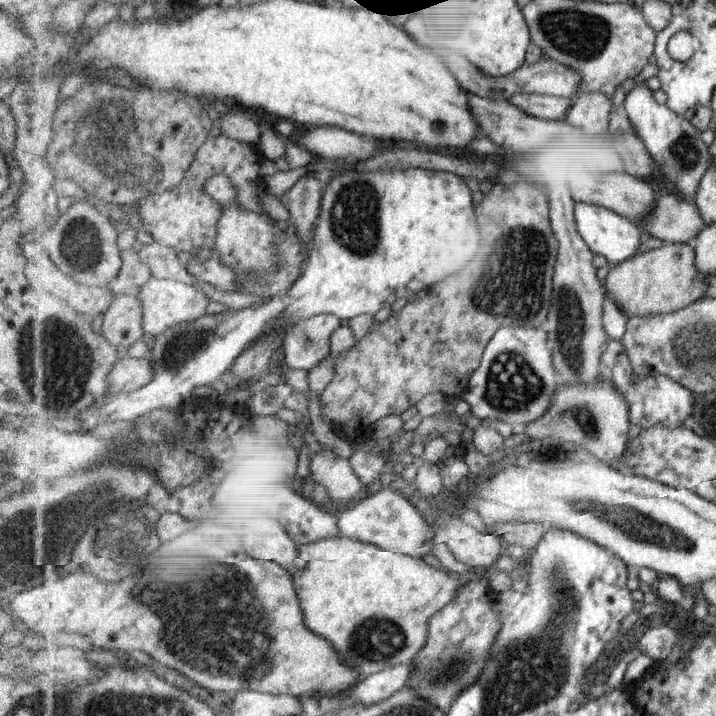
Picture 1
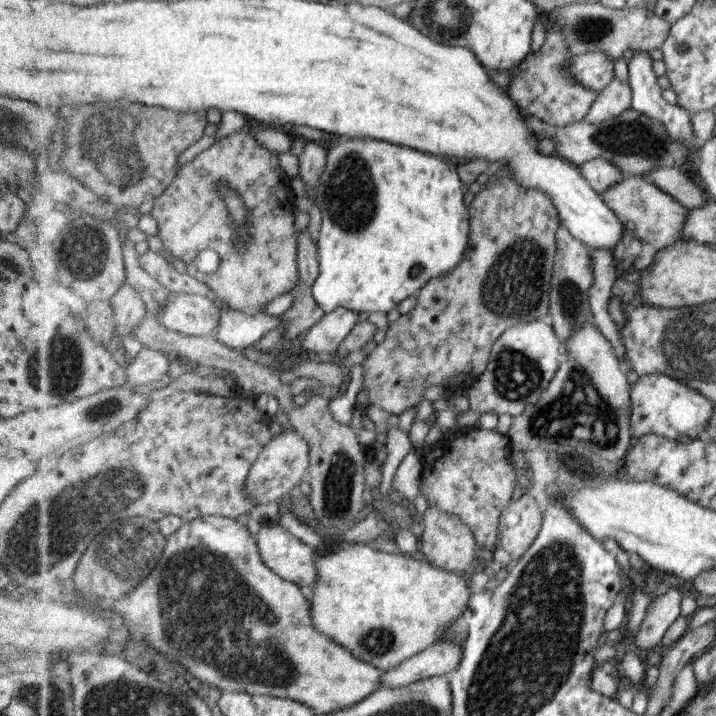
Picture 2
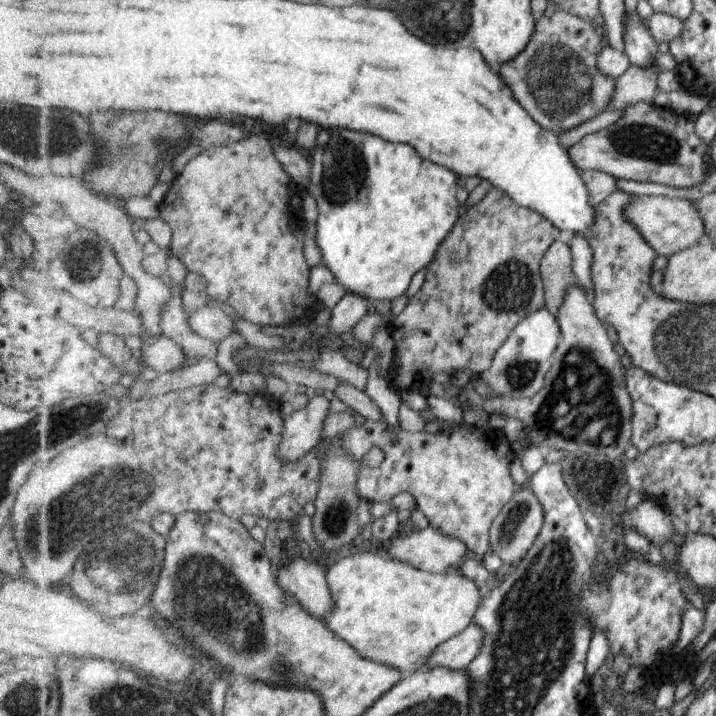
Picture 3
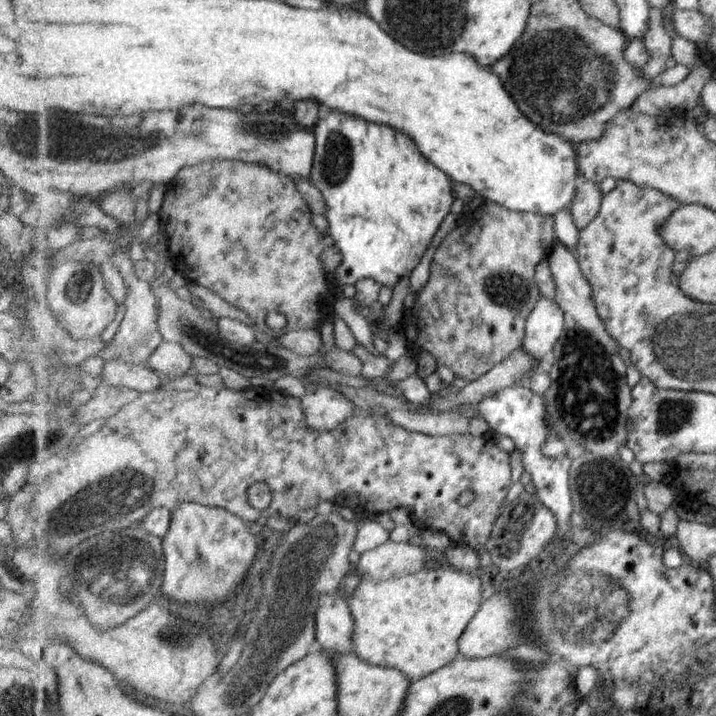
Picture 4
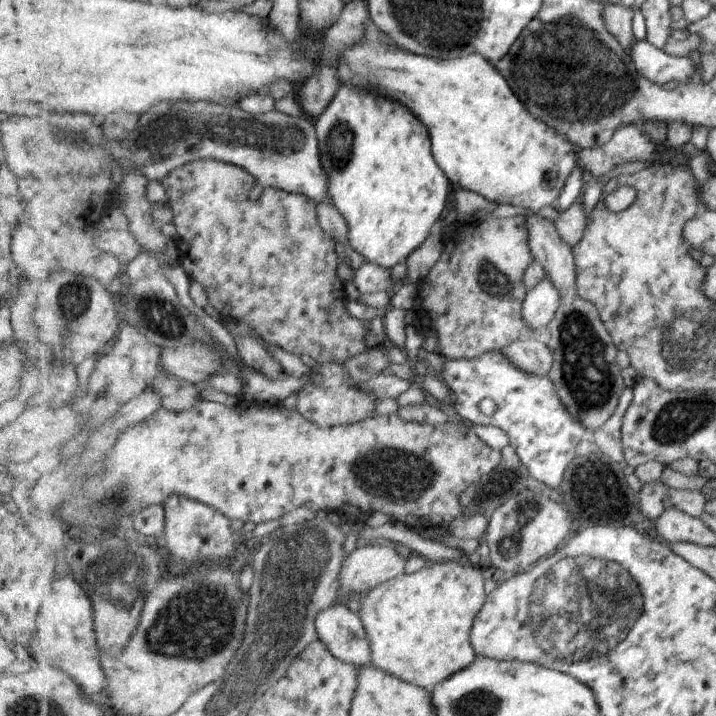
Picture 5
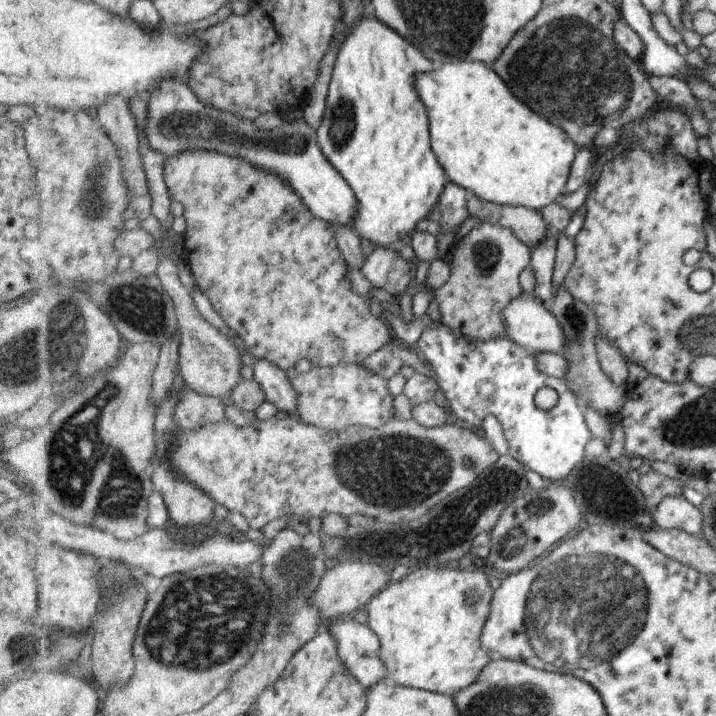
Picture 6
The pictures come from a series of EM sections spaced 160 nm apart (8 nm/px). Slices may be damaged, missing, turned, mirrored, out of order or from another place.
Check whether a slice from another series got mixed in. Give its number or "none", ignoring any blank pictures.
none

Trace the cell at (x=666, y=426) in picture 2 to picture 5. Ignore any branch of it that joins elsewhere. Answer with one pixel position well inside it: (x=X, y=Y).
(x=662, y=426)

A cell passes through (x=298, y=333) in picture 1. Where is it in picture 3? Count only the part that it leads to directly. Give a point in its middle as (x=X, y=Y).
(x=352, y=309)

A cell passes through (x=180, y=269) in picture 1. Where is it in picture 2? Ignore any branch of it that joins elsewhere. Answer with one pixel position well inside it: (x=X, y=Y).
(x=156, y=264)

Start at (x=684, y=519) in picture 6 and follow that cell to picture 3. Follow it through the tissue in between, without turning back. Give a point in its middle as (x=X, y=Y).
(x=702, y=555)

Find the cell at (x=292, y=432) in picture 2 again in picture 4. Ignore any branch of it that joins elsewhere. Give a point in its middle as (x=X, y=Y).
(x=325, y=408)

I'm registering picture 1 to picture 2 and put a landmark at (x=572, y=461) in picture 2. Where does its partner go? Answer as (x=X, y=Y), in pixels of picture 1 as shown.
(x=567, y=462)

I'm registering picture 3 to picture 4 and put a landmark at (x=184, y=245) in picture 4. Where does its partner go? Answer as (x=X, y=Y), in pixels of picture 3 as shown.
(x=187, y=242)

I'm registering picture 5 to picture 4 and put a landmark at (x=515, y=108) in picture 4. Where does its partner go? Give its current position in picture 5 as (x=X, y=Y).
(x=519, y=106)

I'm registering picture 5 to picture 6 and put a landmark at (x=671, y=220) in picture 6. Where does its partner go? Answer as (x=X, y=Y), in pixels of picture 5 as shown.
(x=671, y=220)

